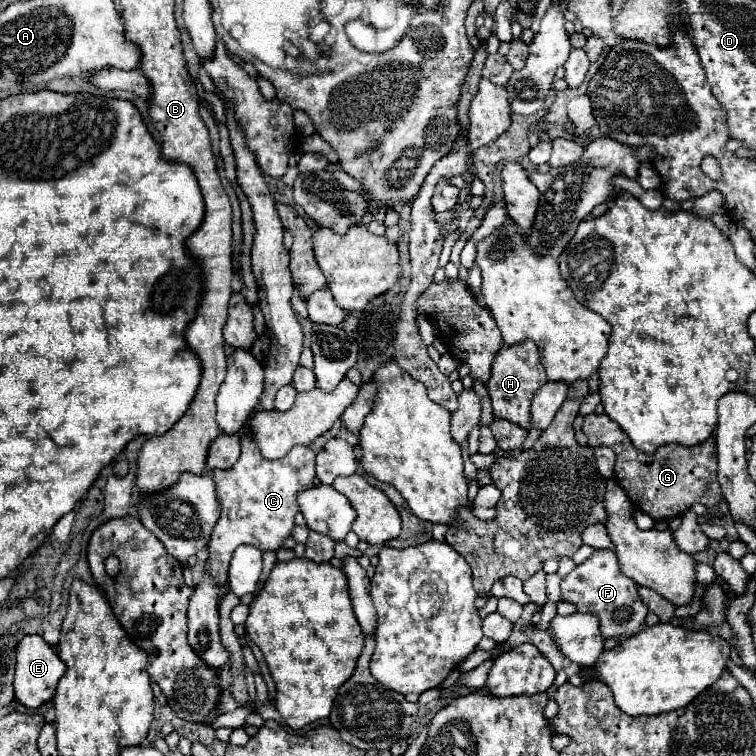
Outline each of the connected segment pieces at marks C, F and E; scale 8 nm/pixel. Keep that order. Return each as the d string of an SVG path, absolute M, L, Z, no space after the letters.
M248 423L242 429L242 455L230 469L212 471L212 479L218 489L222 515L214 527L208 543L208 559L202 581L194 587L188 603L188 643L212 669L220 669L228 661L228 651L220 641L218 627L218 603L228 591L228 567L232 553L238 545L254 545L260 551L276 551L284 539L292 535L294 517L300 511L296 493L314 485L316 453L310 447L292 447L286 457L268 461L258 451Z
M594 551L582 565L576 565L574 571L562 579L562 599L574 603L580 613L598 615L602 635L606 639L626 639L638 633L644 627L648 613L648 607L638 595L638 583L634 583L620 571L614 551Z
M26 635L18 649L16 649L16 677L14 677L14 691L16 691L16 699L26 705L30 711L38 709L42 703L50 701L54 697L56 685L62 679L62 675L66 673L66 665L64 661L58 657L58 653L38 635Z

